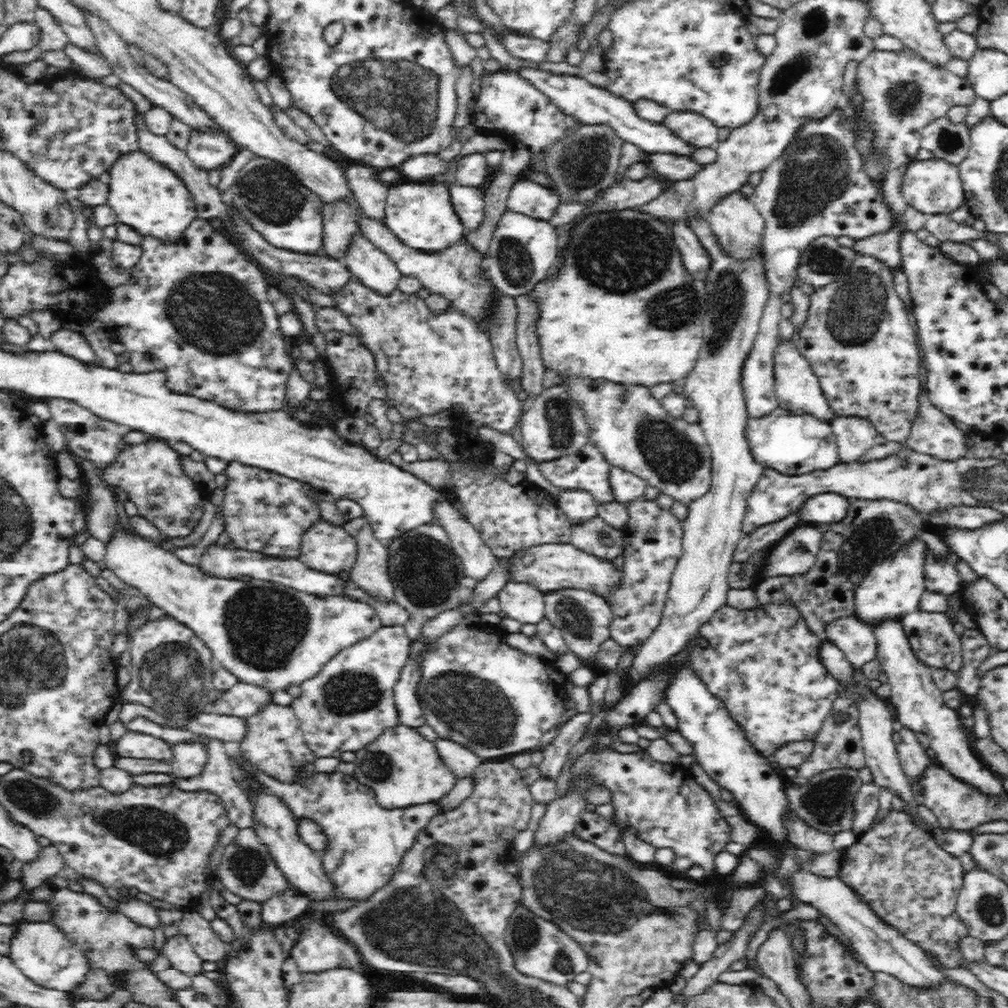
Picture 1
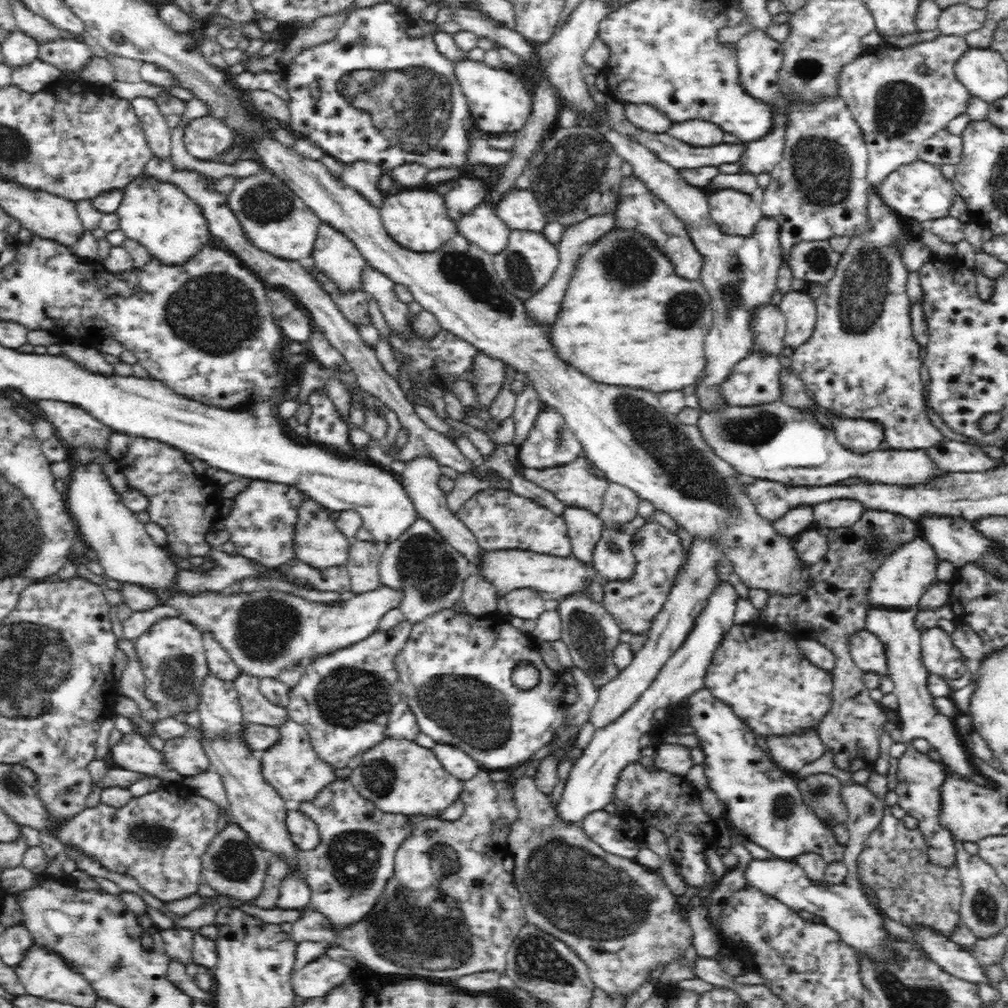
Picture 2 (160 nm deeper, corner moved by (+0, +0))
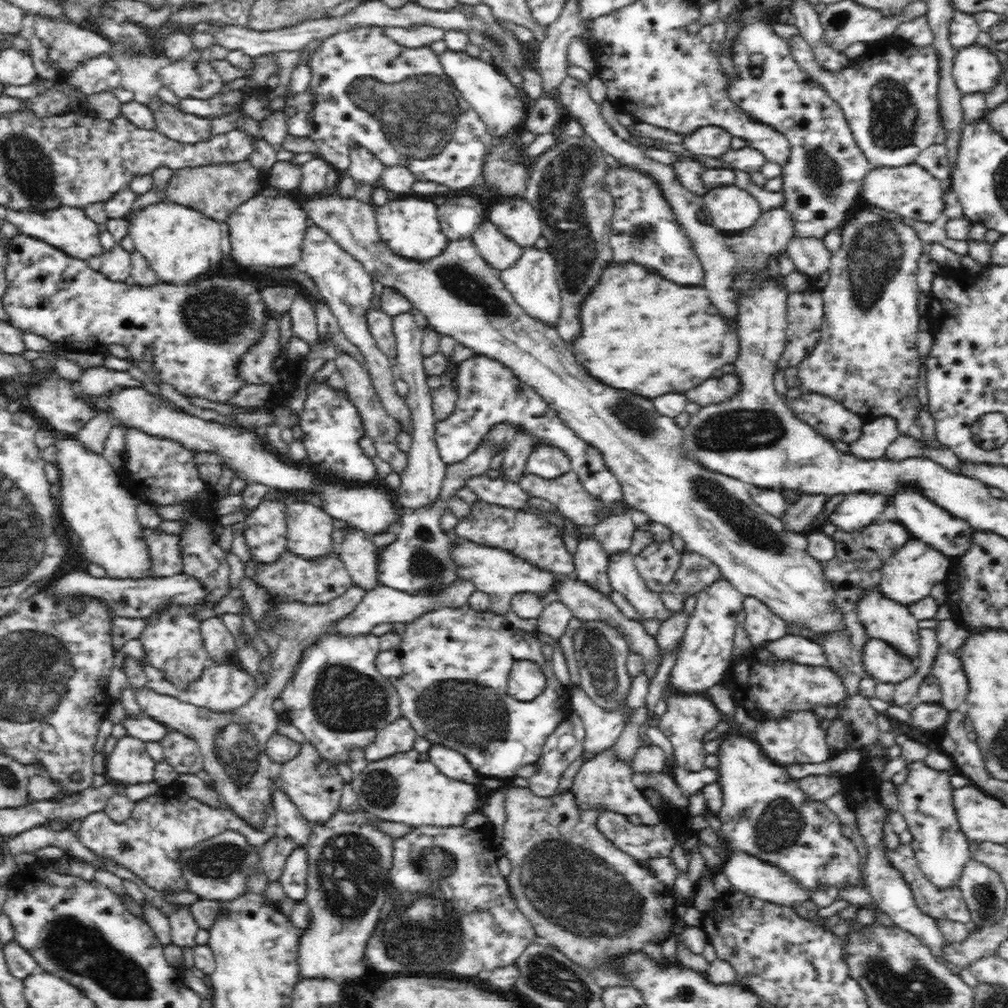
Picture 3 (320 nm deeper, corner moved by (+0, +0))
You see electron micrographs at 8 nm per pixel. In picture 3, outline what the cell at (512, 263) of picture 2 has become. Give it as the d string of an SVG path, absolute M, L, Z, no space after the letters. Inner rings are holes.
M536 244L521 247L520 256L508 268L499 271L499 277L506 289L513 294L514 301L520 304L529 316L557 326L562 308L561 289L557 281L557 260L548 248L538 248Z

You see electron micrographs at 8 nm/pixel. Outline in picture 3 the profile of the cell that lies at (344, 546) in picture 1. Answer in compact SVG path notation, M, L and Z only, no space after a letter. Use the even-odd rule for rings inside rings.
M293 501L288 505L289 518L286 520L286 537L288 537L289 551L306 560L320 560L326 556L337 555L338 544L332 536L332 532L334 532L333 518L310 502Z

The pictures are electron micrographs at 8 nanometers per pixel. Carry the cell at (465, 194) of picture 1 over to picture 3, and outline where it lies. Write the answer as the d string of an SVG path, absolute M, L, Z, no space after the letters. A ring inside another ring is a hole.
M488 218L482 219L470 238L480 255L500 271L508 268L521 253L521 246L500 231L500 227Z

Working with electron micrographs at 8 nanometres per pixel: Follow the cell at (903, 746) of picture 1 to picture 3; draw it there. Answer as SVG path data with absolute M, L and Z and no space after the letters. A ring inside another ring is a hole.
M915 760L907 763L908 776L903 784L896 786L898 813L900 813L913 836L911 842L918 867L924 875L938 887L949 887L959 882L963 864L972 857L969 842L959 832L952 801L953 787L950 774L946 770L934 770L924 761Z

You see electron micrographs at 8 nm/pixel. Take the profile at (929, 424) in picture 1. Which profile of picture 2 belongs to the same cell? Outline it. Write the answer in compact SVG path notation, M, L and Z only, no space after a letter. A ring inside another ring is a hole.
M943 438L938 442L938 444L930 445L923 450L926 451L928 458L930 458L930 460L935 464L935 467L939 468L940 471L981 471L997 467L998 464L1004 463L1001 459L994 460L990 458L984 451L982 451L978 444L966 444L966 442L958 442L958 440L952 440L952 438Z

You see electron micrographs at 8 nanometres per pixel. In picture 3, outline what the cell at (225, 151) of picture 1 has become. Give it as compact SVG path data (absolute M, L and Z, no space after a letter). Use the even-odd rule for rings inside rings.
M156 100L150 104L156 119L156 130L182 144L198 144L212 140L213 119L188 114L179 108L160 105Z

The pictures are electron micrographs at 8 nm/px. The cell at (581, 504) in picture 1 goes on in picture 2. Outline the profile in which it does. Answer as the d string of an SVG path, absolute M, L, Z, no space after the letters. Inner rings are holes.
M564 505L563 517L570 537L572 554L591 564L591 550L602 538L602 517L586 507Z

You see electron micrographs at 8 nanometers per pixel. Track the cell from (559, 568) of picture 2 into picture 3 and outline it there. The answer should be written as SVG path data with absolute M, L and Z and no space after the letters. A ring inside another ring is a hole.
M472 541L462 542L453 546L454 559L457 560L459 576L464 581L473 583L476 589L480 589L488 595L492 603L492 611L499 615L511 610L511 600L518 593L534 593L545 601L555 598L557 585L565 576L549 569L538 567L513 552L501 548L490 548L476 544Z

